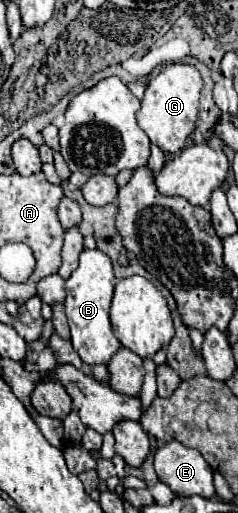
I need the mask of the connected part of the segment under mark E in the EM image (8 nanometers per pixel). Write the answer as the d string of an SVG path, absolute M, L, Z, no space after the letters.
M170 439L154 453L154 469L162 483L178 495L214 497L212 467L204 461L200 451L184 447L180 441Z

